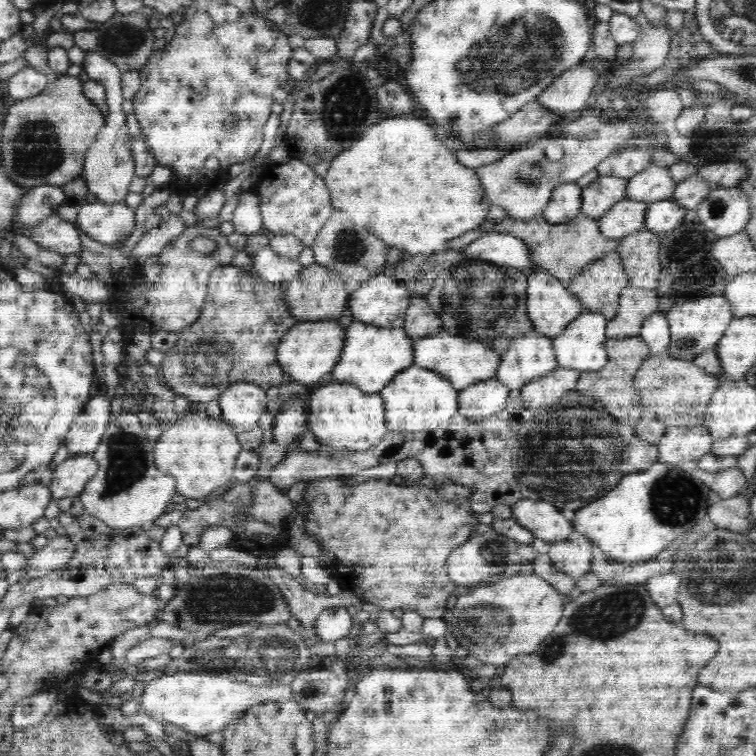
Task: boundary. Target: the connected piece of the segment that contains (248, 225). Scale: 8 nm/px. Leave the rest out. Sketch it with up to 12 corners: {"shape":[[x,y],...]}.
{"shape":[[241,193],[234,208],[236,232],[264,230],[258,195]]}

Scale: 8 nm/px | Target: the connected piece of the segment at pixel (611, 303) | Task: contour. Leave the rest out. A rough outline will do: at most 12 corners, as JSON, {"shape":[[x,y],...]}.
{"shape":[[618,252],[586,265],[566,287],[610,320],[628,282]]}

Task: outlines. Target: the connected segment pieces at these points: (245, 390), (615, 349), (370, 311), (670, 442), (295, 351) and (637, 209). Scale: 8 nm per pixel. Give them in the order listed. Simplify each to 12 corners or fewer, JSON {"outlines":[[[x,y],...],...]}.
{"outlines":[[[235,382],[219,396],[221,416],[237,432],[256,426],[265,390]],[[639,335],[608,339],[606,366],[581,371],[563,408],[596,404],[633,427],[646,412],[633,389],[651,350]],[[380,272],[349,295],[354,321],[403,327],[413,296]],[[703,425],[666,427],[659,462],[680,464],[711,452]],[[338,320],[300,322],[277,362],[291,381],[315,385],[337,365],[347,332]],[[625,198],[598,218],[606,238],[645,230],[648,203]]]}

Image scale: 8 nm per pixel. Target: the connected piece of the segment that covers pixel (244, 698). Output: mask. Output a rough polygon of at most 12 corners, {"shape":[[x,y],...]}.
{"shape":[[218,672],[152,680],[140,710],[204,737],[254,704],[294,699]]}

